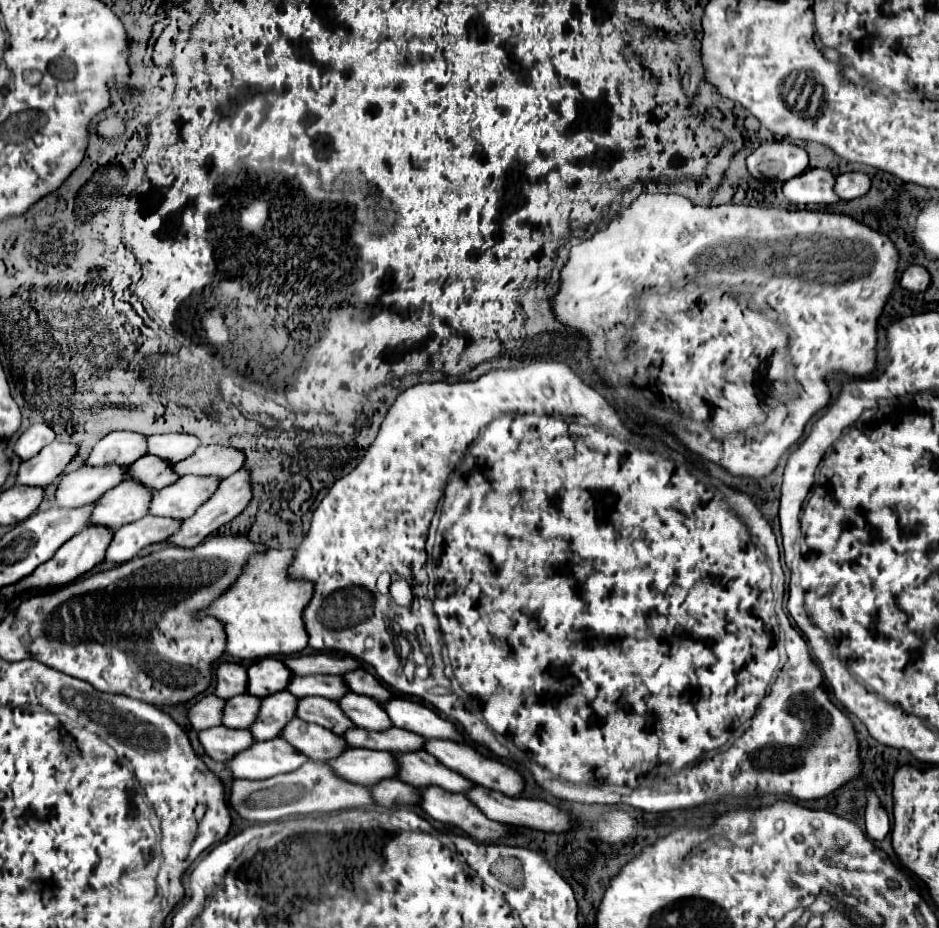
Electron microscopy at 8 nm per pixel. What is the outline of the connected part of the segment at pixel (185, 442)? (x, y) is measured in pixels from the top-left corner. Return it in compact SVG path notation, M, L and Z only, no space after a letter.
M161 434L149 436L149 454L171 460L173 464L185 460L201 446L197 436L191 434Z

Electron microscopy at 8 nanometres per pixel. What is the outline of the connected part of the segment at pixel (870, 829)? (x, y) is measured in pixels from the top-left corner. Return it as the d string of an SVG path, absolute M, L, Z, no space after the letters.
M869 790L867 792L867 836L873 840L883 840L889 830L891 830L891 822L889 822L889 814L887 810L881 806L879 796Z

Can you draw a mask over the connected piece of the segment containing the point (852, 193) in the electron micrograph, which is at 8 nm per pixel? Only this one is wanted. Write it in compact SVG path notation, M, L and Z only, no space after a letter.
M863 172L841 174L841 176L837 176L837 182L835 182L835 192L841 200L861 198L869 192L869 188L871 188L871 180Z

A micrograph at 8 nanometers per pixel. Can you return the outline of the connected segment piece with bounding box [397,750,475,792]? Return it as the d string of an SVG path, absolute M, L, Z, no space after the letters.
M425 750L397 754L397 758L401 758L401 766L405 766L405 774L401 774L399 780L411 782L413 786L441 786L447 792L469 792L475 786L475 782L445 768Z

